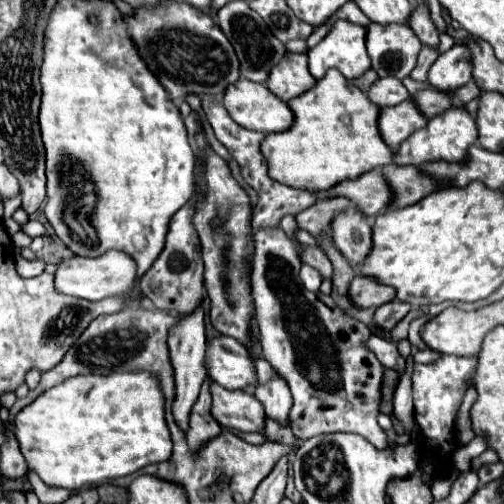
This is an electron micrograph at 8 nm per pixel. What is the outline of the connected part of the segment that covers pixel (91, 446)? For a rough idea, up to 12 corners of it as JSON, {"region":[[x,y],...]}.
{"region":[[148,373],[68,377],[14,417],[48,487],[170,457]]}

